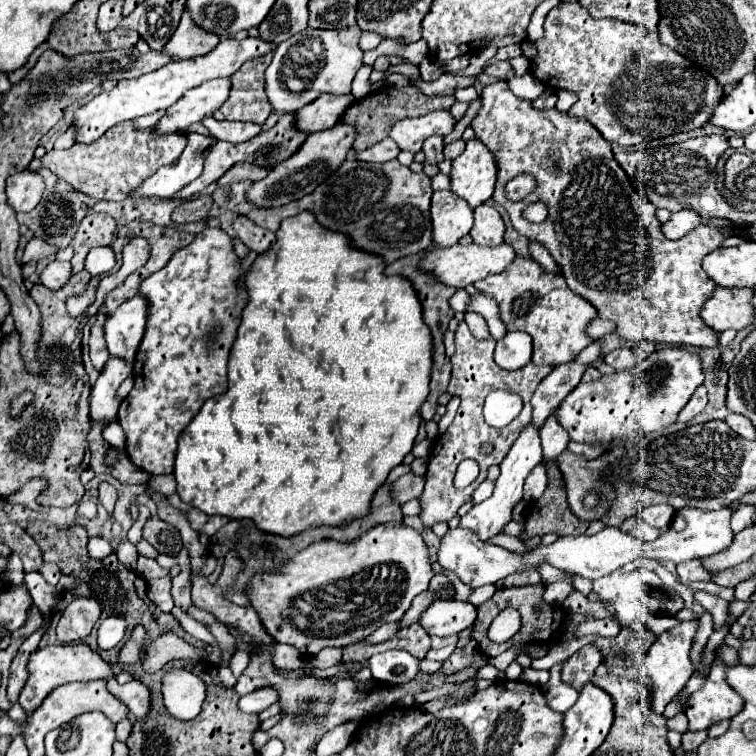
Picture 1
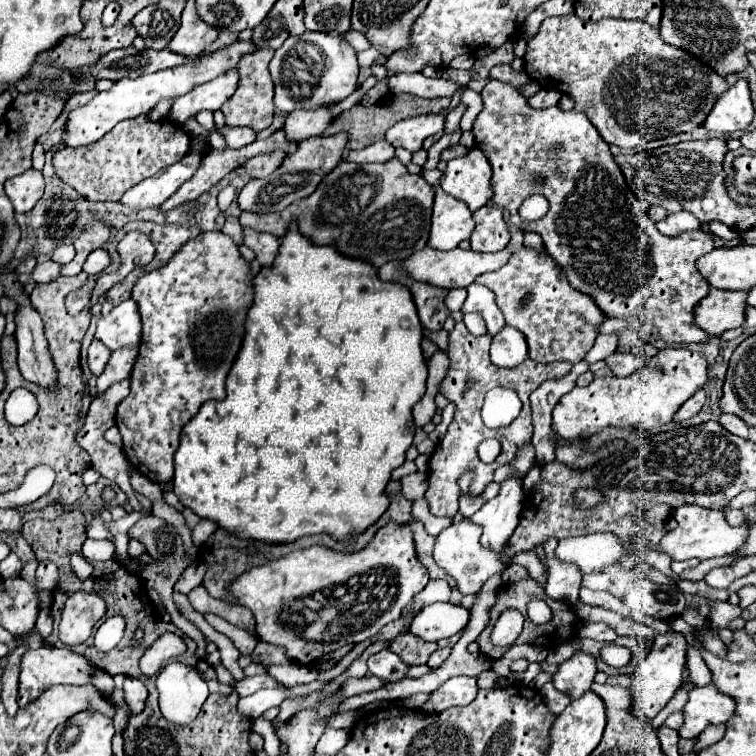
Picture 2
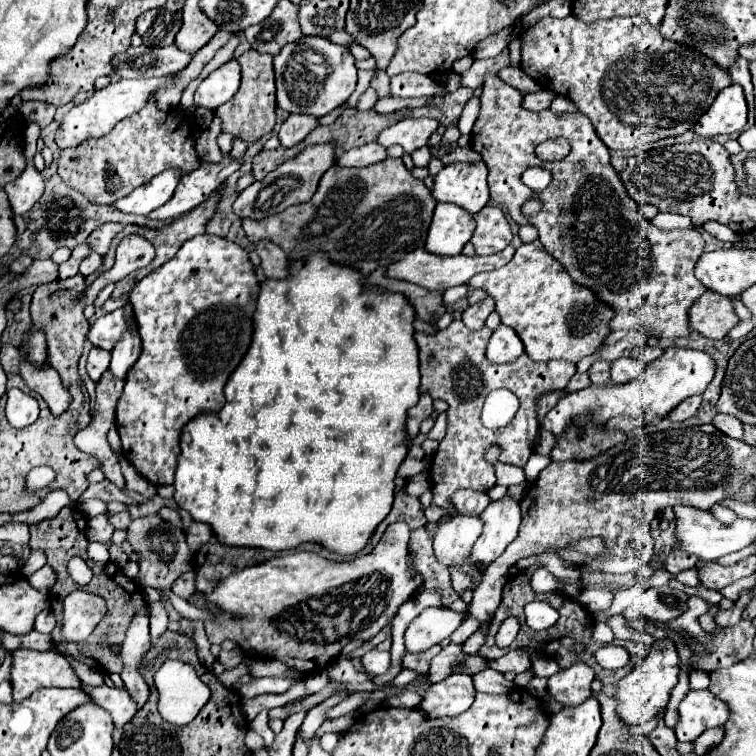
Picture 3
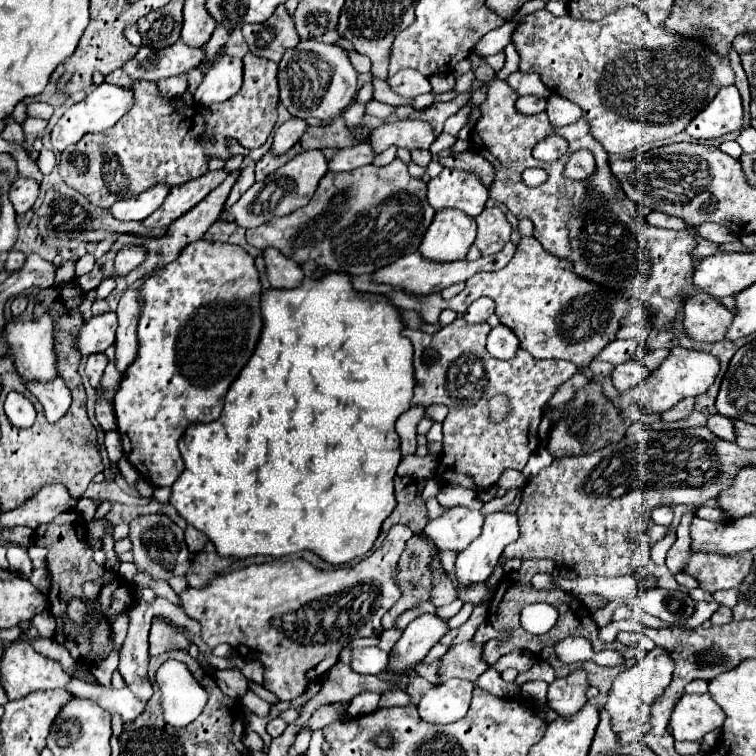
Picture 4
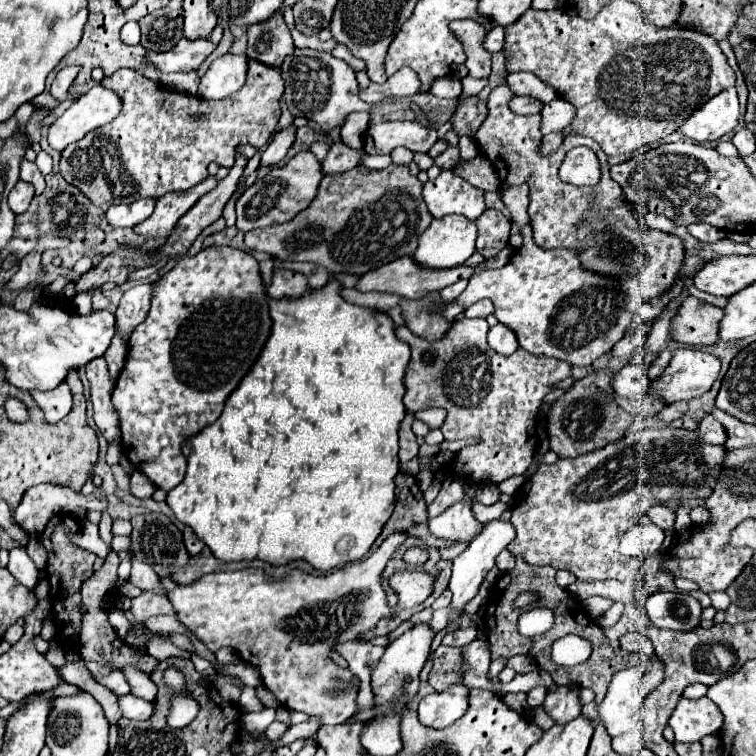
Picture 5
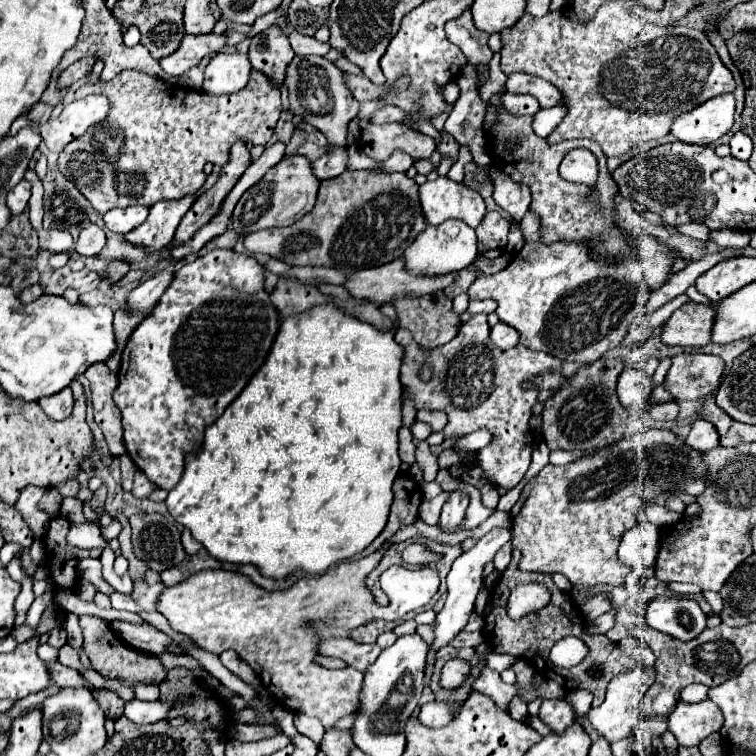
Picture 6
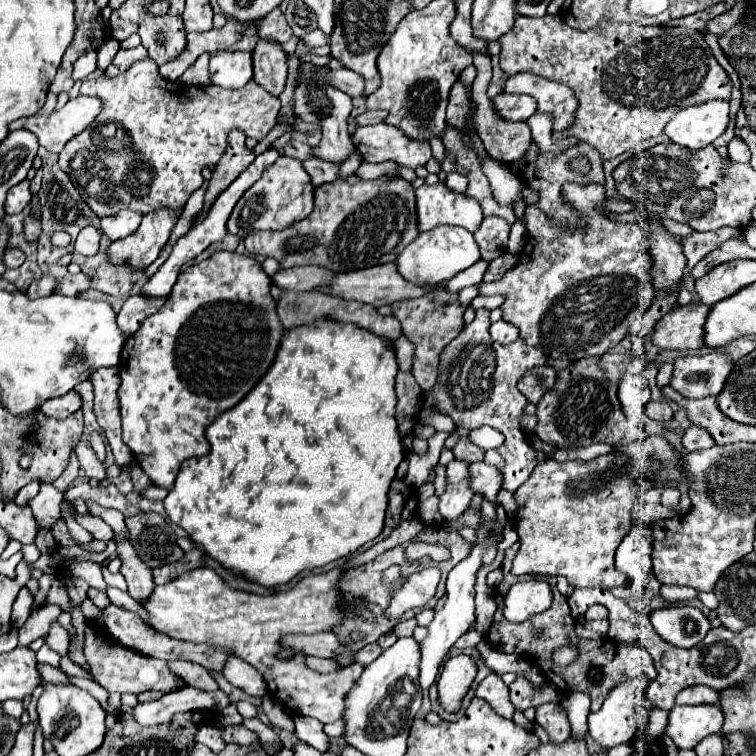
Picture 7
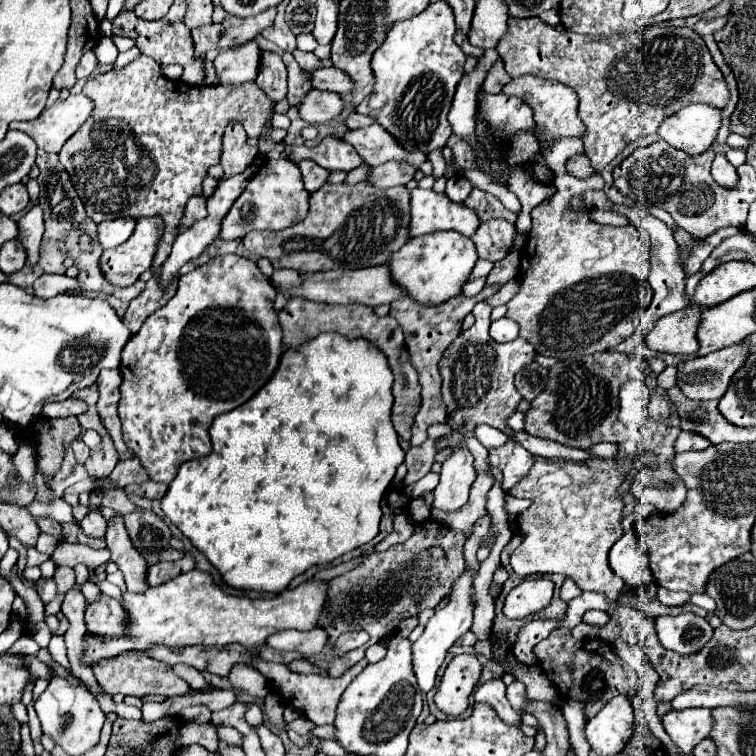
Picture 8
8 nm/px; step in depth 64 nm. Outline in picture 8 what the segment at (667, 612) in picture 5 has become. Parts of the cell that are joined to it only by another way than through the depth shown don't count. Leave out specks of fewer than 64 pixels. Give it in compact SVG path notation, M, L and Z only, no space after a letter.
M692 612L656 618L656 632L664 648L682 656L700 652L712 638L712 626Z

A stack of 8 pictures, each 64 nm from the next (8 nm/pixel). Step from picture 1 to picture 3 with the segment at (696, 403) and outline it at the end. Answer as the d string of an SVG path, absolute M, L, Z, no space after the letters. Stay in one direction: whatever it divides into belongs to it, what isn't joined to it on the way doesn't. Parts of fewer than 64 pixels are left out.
M690 396L688 400L682 400L666 418L672 420L672 422L682 422L682 420L690 418L698 410L700 402L702 402L702 396Z

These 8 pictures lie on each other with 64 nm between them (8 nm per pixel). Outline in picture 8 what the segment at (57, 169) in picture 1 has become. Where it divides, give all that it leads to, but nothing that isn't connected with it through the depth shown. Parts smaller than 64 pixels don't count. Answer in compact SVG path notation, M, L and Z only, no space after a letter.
M138 56L134 62L130 62L126 68L110 70L104 74L96 74L88 78L82 90L84 96L92 98L94 110L90 118L80 126L80 130L62 146L60 150L60 162L70 174L70 180L84 202L88 218L92 218L96 224L104 220L116 220L116 218L154 218L160 216L164 220L164 232L156 246L156 254L152 260L152 272L154 276L146 282L146 292L142 292L138 298L134 298L124 314L124 324L132 332L138 332L144 324L146 316L162 308L176 292L178 276L172 278L168 286L160 284L160 268L166 262L174 238L178 236L178 228L182 224L186 202L192 196L202 194L202 182L208 174L208 168L212 164L220 162L222 154L222 134L228 122L238 120L244 124L244 130L248 136L260 136L262 126L266 122L266 116L270 114L270 108L274 106L268 102L268 96L254 84L226 84L226 86L190 86L182 80L168 80L160 72L160 64L156 64L148 56Z

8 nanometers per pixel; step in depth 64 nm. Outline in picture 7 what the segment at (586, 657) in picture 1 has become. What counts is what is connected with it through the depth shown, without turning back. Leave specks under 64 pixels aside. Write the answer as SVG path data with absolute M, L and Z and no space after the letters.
M556 704L536 706L536 724L540 724L548 732L552 744L562 744L570 738L570 722L562 706Z

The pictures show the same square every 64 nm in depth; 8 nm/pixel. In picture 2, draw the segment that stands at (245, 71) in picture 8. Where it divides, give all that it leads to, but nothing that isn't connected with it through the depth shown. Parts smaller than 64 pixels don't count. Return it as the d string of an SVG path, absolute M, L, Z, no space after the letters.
M232 68L220 76L216 76L210 82L204 82L196 86L192 92L180 96L172 110L170 110L170 120L176 124L184 124L186 120L194 118L200 110L218 110L226 100L232 98L238 86L238 70Z

